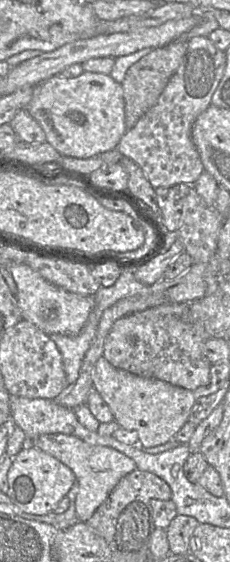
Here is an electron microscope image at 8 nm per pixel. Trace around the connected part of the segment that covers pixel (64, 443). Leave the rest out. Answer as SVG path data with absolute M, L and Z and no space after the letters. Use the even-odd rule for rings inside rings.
M40 435L36 439L30 439L28 444L50 454L72 470L79 486L76 496L76 517L82 522L86 522L94 514L125 475L136 469L134 460L125 454L110 447L88 444L71 435Z

